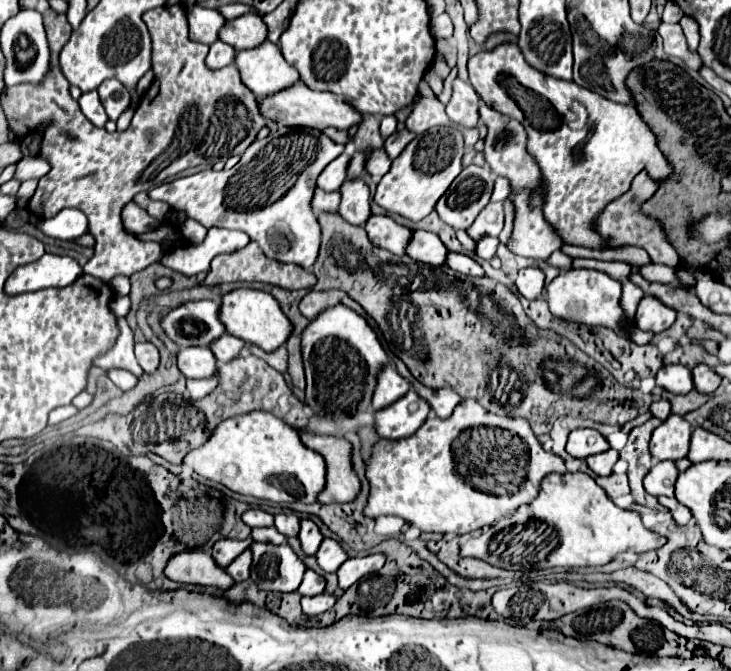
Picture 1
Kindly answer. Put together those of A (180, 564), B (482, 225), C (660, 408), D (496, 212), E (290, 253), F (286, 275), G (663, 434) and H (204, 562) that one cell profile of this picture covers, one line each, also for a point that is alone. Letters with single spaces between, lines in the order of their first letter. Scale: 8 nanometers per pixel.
A H
B D
C
E
F
G

